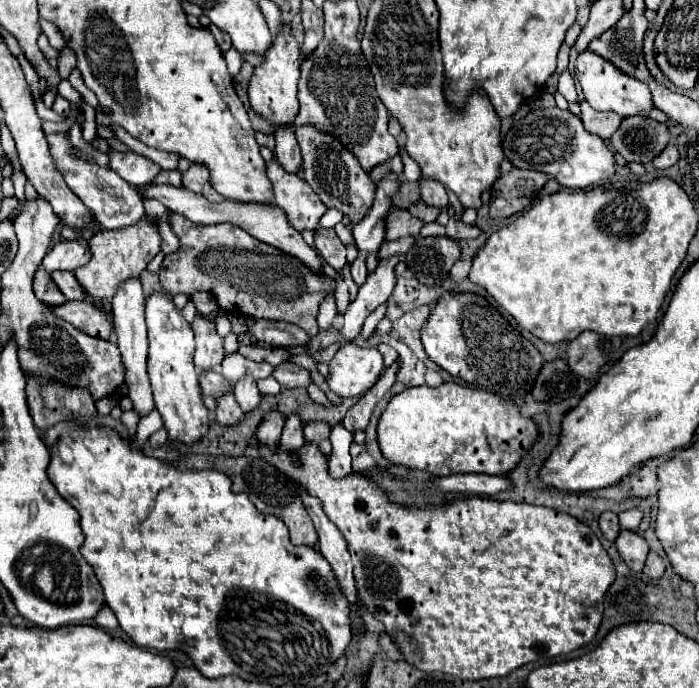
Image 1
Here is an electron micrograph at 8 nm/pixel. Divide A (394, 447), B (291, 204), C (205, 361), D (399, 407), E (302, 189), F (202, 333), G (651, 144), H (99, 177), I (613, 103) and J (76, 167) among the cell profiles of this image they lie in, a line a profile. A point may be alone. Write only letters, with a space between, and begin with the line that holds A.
A D
B E
C F
G
H J
I

